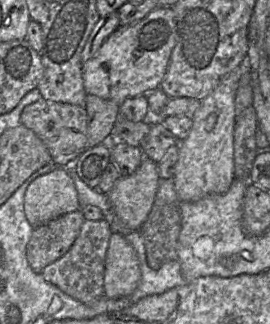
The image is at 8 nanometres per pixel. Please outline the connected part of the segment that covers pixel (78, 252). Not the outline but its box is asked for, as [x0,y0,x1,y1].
[40,219,112,304]

